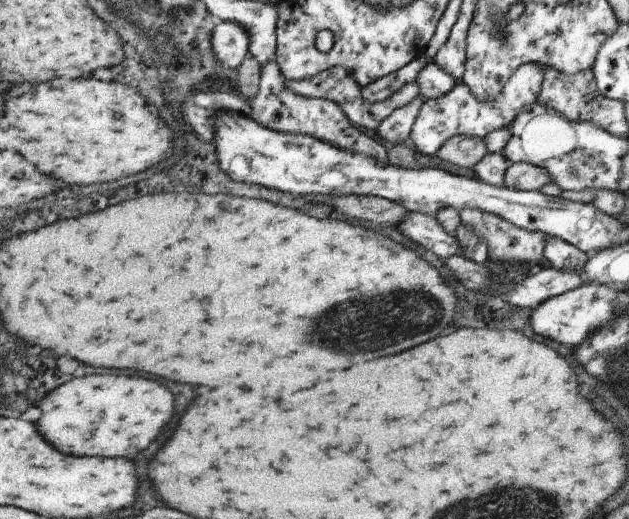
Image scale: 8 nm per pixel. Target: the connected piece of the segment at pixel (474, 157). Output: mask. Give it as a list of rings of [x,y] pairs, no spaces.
[[[453,136],[449,138],[436,156],[444,162],[452,162],[456,166],[471,168],[478,164],[488,154],[488,148],[483,138],[471,136]]]

